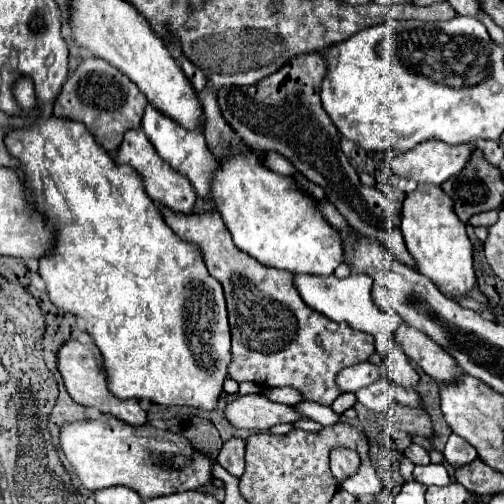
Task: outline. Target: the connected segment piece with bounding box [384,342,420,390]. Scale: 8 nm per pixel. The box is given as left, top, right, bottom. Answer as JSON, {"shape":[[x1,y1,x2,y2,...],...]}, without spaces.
{"shape":[[392,342,390,354,384,358,384,364,386,364,386,374,388,374,388,378,390,378,394,384,398,384,398,386,402,386,402,388,408,388,408,390,414,390,414,388,418,386,420,376,418,376,418,372,410,366,406,354,402,352,402,348,400,348,396,342]]}

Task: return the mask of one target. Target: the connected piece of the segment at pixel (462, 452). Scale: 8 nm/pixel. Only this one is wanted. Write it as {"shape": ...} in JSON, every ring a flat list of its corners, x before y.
{"shape":[[452,434,448,438,448,444,446,444,446,450,444,450,444,458,456,468,460,464,466,464,466,462,472,462,476,458,476,448,472,444,468,444,464,438,460,438,458,434]]}

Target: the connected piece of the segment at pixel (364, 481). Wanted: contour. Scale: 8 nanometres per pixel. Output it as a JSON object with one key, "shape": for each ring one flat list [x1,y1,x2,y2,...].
{"shape":[[362,464,360,466,360,472,356,472,356,476,350,476,346,482,344,482,344,490,350,492,352,496,360,498,360,496,378,496,382,486,380,486,380,478,378,478,378,472,372,468,372,464]]}

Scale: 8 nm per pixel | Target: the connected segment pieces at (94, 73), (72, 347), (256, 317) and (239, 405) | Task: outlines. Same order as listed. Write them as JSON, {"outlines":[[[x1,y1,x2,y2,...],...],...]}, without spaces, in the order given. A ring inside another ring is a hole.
{"outlines":[[[86,58,78,64,74,74,64,82,56,102,54,116,84,122,86,128,96,136,96,140,114,154,122,144,122,138,128,130,142,126,142,116,148,100,138,90,138,86,122,74,118,68,110,66,100,58]],[[66,342,60,352,58,352,58,368,64,378,64,386,68,388,68,394,82,406,94,406,100,412,108,412,116,416,118,420,132,424,132,426,142,426,146,424,146,412,140,408,138,400,120,400,108,390,108,380,104,378,104,368,102,368,102,354,94,342,82,344,82,342]],[[166,210,164,218,168,226,186,242,194,242,208,266,208,272,220,280,226,294,228,304,228,318,230,318,230,330,232,330,232,362,228,366,228,374,236,382,254,382,258,386,292,386,296,388,304,400,312,400,324,406,330,406,340,392,334,392,334,376,346,368,360,362,366,362,374,352,374,338,366,332,354,330,348,324,334,322,326,318,324,314,308,308,300,294,296,292,292,284,292,274,276,268,262,266,258,260,254,260,250,254,236,248,232,242,232,234,228,232,224,220,218,216,218,212,206,212,206,214,176,214]],[[262,394,236,396,226,404,224,414,232,426,246,430,268,430,274,424,302,418,298,412,294,412,292,406,272,402]]]}

